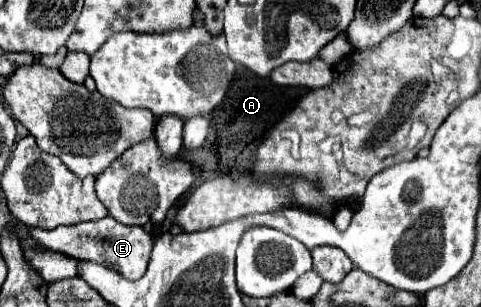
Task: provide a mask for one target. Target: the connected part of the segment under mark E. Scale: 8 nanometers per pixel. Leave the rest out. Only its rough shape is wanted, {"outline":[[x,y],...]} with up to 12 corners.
{"outline":[[105,216],[39,230],[47,250],[139,280],[153,248],[141,226]]}

